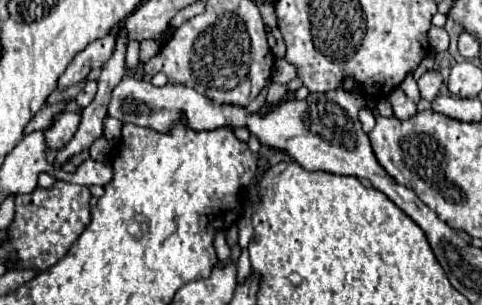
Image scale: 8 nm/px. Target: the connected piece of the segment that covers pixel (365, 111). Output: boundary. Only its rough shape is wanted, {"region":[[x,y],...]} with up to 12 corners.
{"region":[[364,106],[360,110],[362,130],[370,132],[376,124],[374,112]]}

